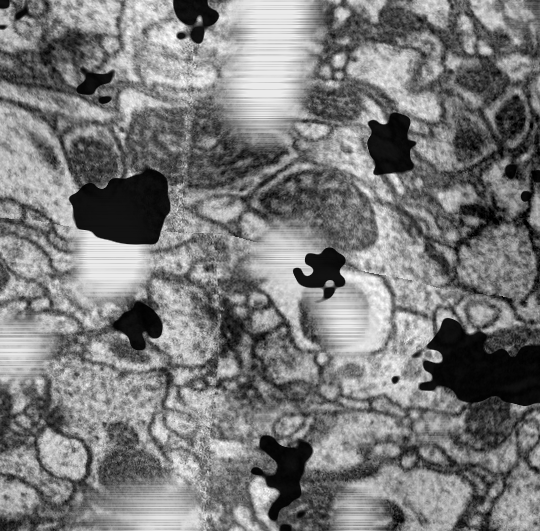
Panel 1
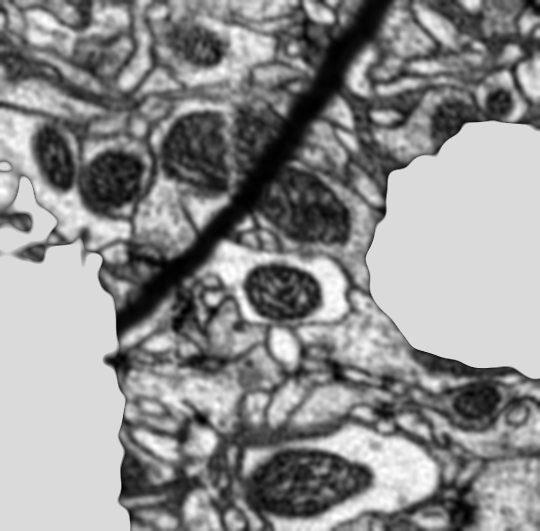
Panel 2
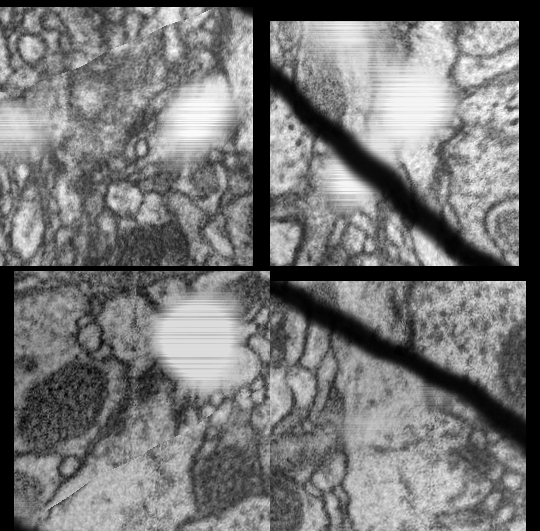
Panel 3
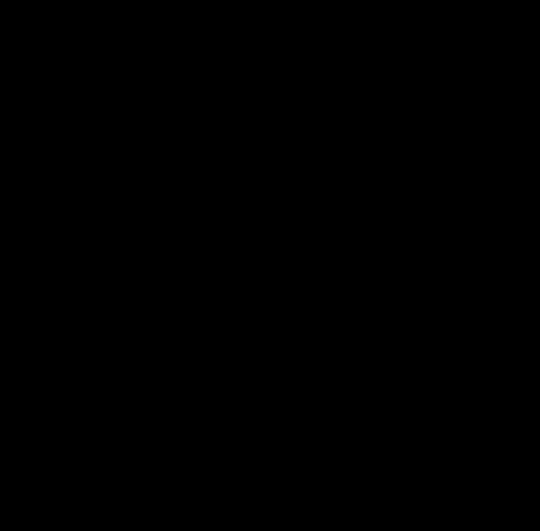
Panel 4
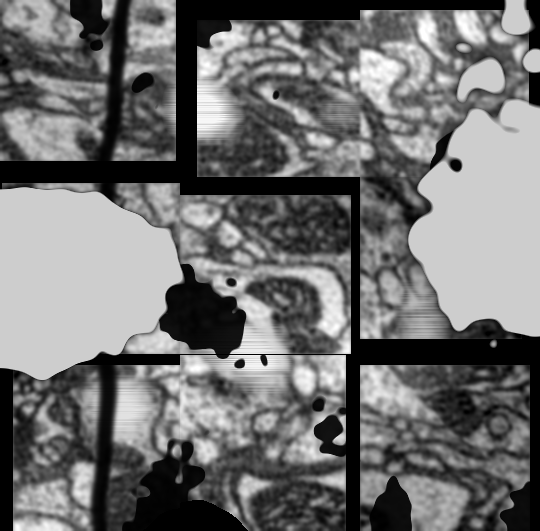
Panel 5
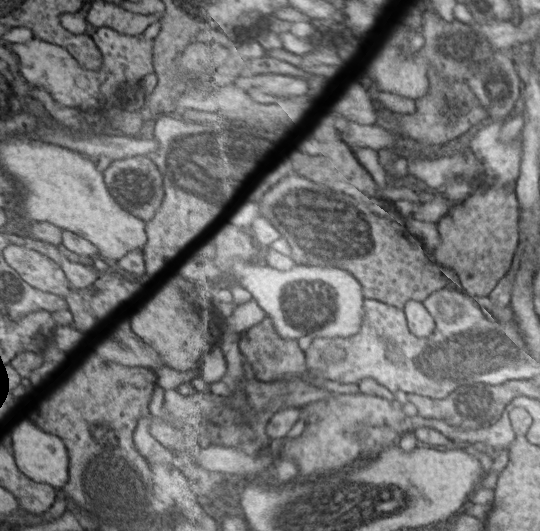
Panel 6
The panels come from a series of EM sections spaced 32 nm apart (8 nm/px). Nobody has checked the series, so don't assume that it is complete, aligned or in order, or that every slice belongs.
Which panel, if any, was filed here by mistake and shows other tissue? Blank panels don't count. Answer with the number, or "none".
3

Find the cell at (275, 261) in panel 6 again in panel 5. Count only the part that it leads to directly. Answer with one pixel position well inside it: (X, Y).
(241, 258)

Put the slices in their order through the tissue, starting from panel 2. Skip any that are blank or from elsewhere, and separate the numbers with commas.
2, 5, 1, 6

